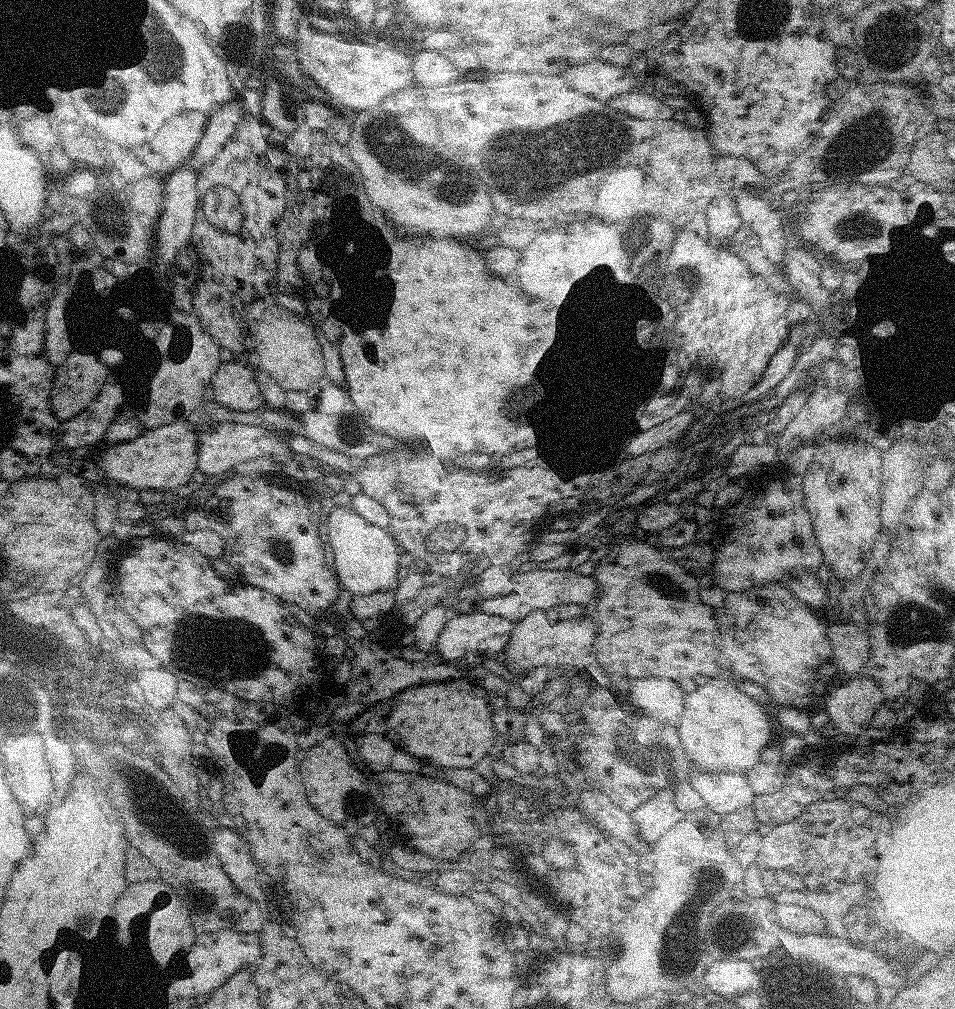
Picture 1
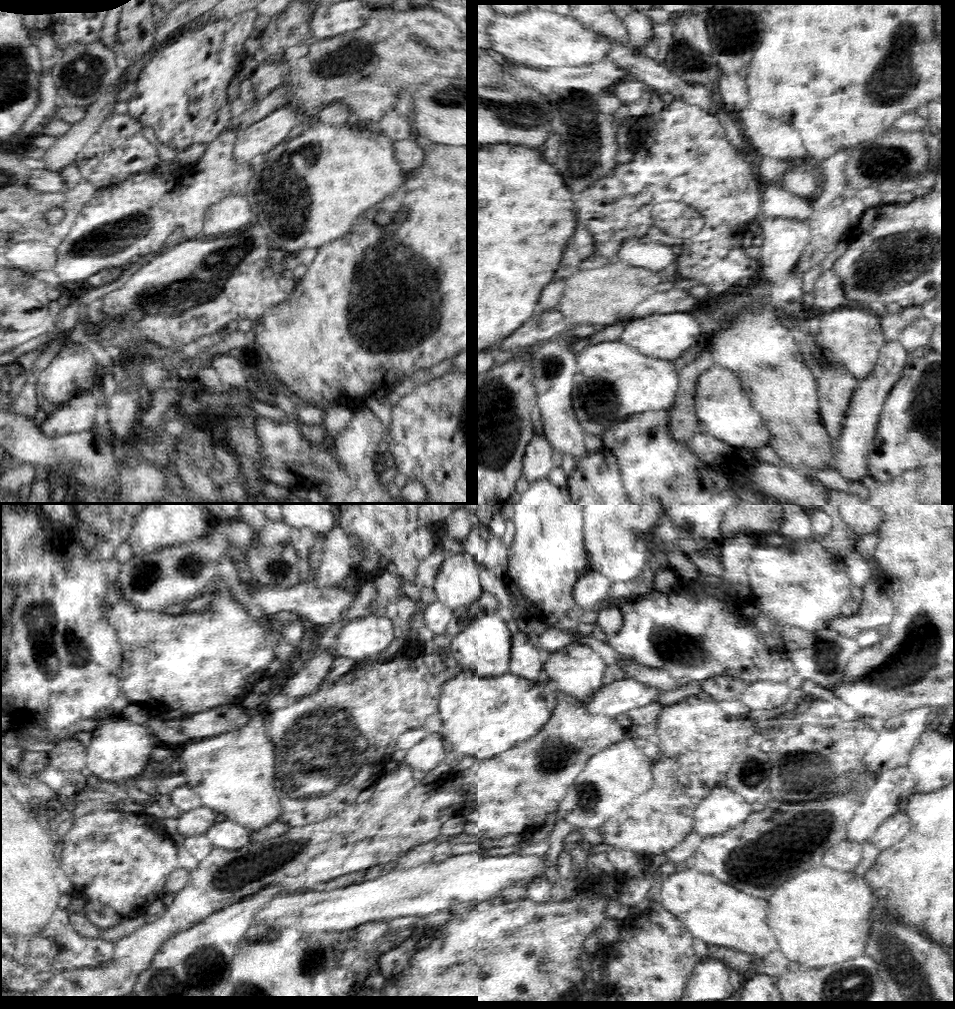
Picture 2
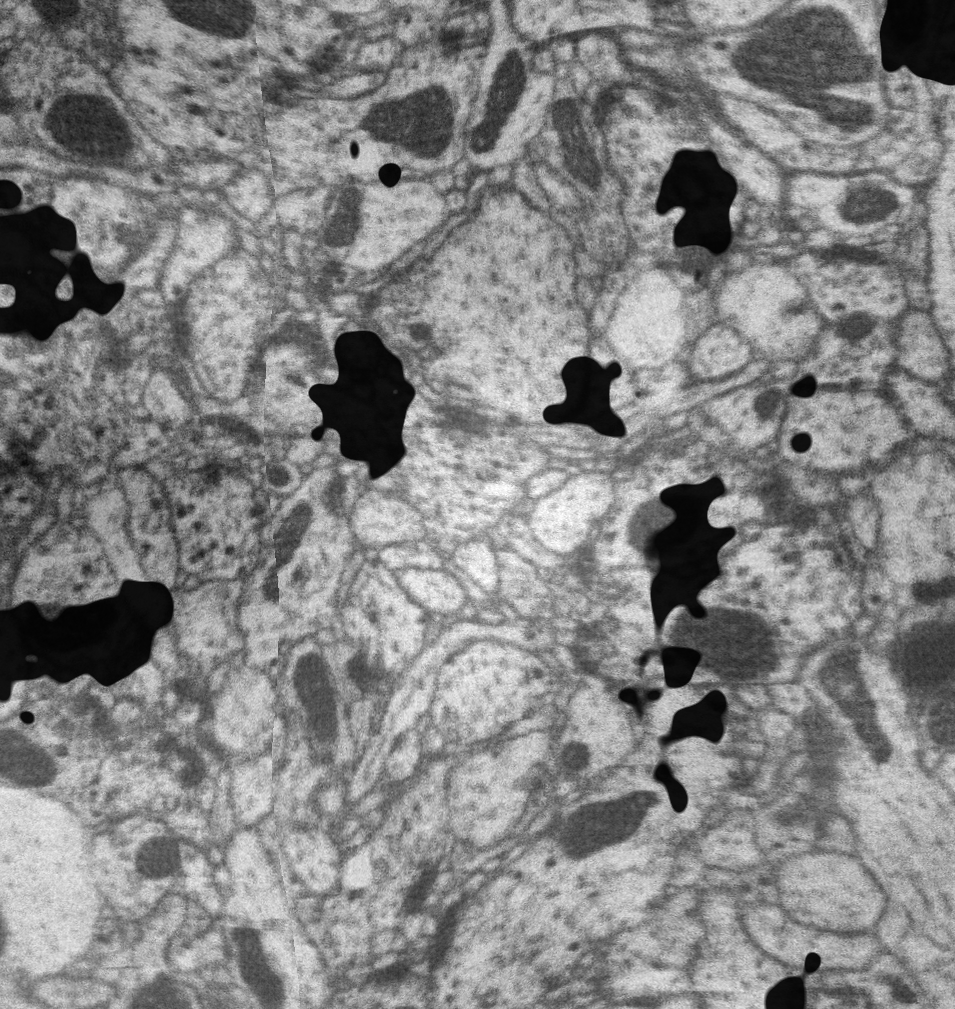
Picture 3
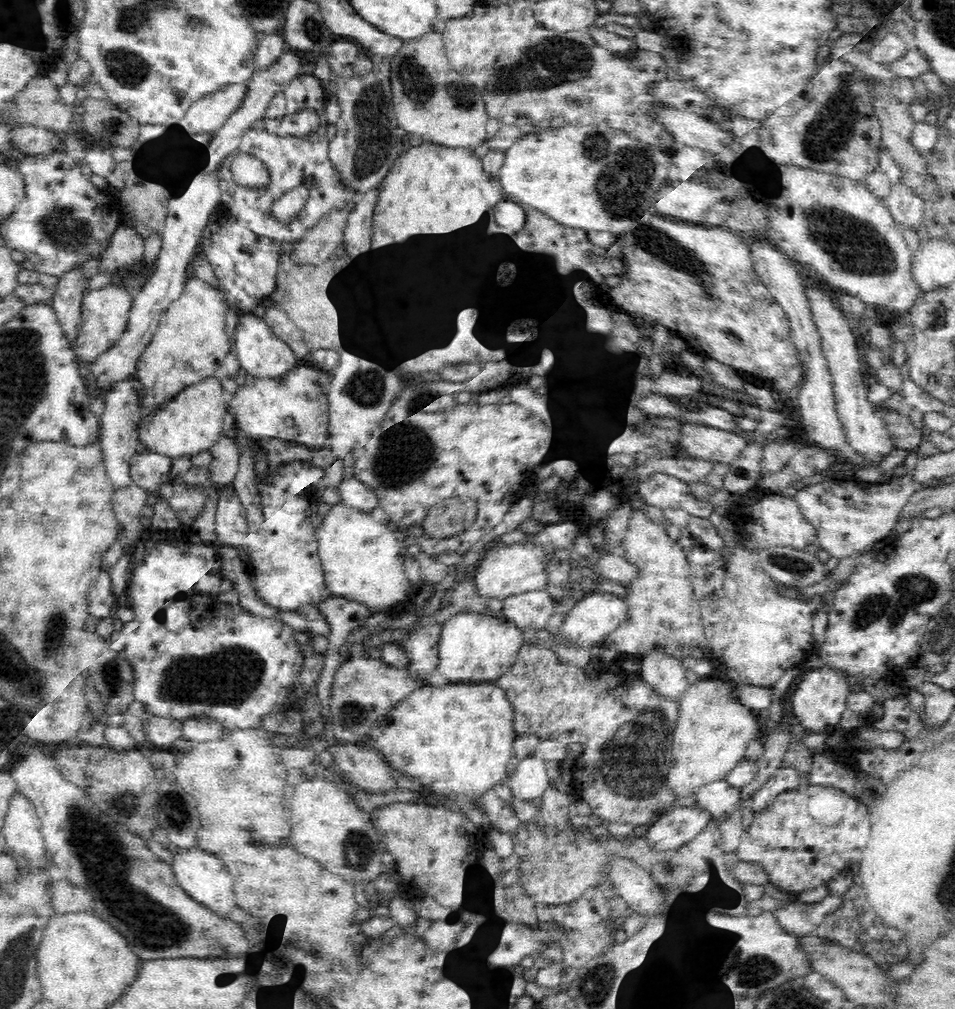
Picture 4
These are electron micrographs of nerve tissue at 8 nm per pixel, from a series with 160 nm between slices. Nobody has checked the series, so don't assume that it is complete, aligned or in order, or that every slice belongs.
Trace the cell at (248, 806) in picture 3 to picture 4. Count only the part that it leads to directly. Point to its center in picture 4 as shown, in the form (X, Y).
(716, 797)

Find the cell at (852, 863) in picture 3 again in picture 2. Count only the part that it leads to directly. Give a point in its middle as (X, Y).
(822, 916)

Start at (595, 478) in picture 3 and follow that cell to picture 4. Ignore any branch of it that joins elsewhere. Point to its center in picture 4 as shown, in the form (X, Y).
(358, 555)

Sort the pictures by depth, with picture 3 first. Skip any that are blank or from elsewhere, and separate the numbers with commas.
3, 1, 4, 2

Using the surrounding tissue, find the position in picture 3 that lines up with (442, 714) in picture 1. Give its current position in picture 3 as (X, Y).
(475, 678)

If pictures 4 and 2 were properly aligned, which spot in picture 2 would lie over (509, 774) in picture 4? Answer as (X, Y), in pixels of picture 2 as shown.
(446, 750)

